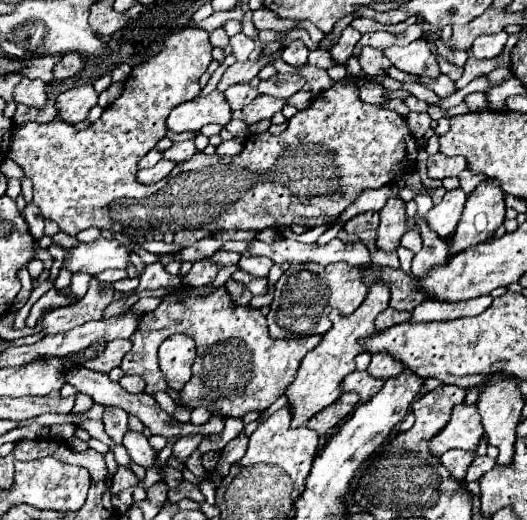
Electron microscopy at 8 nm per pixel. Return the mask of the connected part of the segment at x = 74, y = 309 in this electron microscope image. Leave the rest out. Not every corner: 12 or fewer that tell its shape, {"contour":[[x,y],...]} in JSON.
{"contour":[[90,280],[88,293],[70,307],[42,317],[48,335],[102,319],[114,299],[114,287],[100,289]]}

